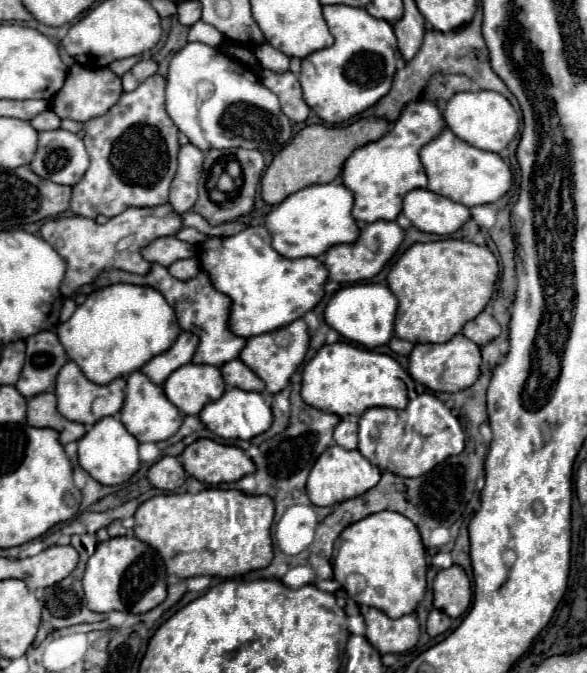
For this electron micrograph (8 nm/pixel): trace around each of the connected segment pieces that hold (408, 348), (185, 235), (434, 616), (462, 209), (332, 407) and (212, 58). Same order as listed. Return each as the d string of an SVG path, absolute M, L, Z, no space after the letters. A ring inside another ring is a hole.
M392 336L392 340L388 342L388 346L390 346L390 350L392 350L392 352L402 354L402 356L408 356L408 354L412 352L412 348L414 348L414 344L412 344L412 342L402 340L402 338L396 338L396 336Z
M182 228L178 234L174 234L174 238L184 240L184 242L188 242L188 244L200 244L200 242L206 240L206 236L200 234L200 232L194 230L194 228Z
M432 610L432 612L428 614L426 630L428 630L430 636L438 636L438 634L446 632L446 630L450 628L450 624L452 624L452 620L450 620L444 612L440 612L440 610Z
M426 188L412 190L404 196L402 214L422 232L452 234L464 226L470 218L470 210L458 202L452 202Z
M348 342L324 344L316 352L316 356L304 366L302 372L304 402L318 410L332 412L338 416L346 416L346 414L360 416L364 410L374 406L402 410L406 408L408 398L411 400L417 396L414 380L406 370L400 368L400 364L392 356L378 354ZM400 376L407 377L402 380Z
M200 42L186 44L170 62L168 76L166 76L166 112L172 118L172 122L178 126L180 132L184 132L200 150L212 150L212 148L256 148L256 150L270 150L278 152L292 136L290 120L280 110L278 96L270 92L254 72L240 64L238 60L232 60L228 54L224 54L218 48L210 48Z

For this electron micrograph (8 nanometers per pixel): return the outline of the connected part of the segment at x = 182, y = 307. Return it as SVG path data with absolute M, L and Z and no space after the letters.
M152 264L150 272L144 276L138 274L130 274L124 270L108 270L108 272L100 272L100 276L94 280L96 288L106 288L110 284L116 282L128 282L128 284L144 284L144 286L152 286L158 292L162 292L162 296L168 300L168 304L174 308L176 312L176 320L178 326L186 332L192 332L200 338L200 344L194 352L192 362L194 364L212 364L212 366L222 366L228 360L234 360L240 350L244 348L246 340L240 336L234 336L228 330L228 312L230 312L230 298L218 290L214 290L214 286L210 284L210 276L208 272L198 272L198 276L194 276L192 280L176 280L174 276L168 274L168 270L160 264Z

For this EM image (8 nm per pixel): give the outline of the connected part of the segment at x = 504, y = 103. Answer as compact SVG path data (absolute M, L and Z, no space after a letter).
M480 90L480 92L458 92L454 94L444 110L442 116L446 120L446 126L460 136L460 140L472 144L474 148L488 150L488 152L500 152L508 146L508 142L518 132L518 114L512 108L512 104L498 92L492 90Z

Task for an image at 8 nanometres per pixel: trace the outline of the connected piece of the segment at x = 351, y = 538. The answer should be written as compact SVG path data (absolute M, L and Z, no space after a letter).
M376 512L344 528L334 542L332 568L334 580L342 584L346 584L348 576L362 576L366 586L354 596L356 604L378 608L392 618L412 614L426 592L426 558L420 534L398 512Z

